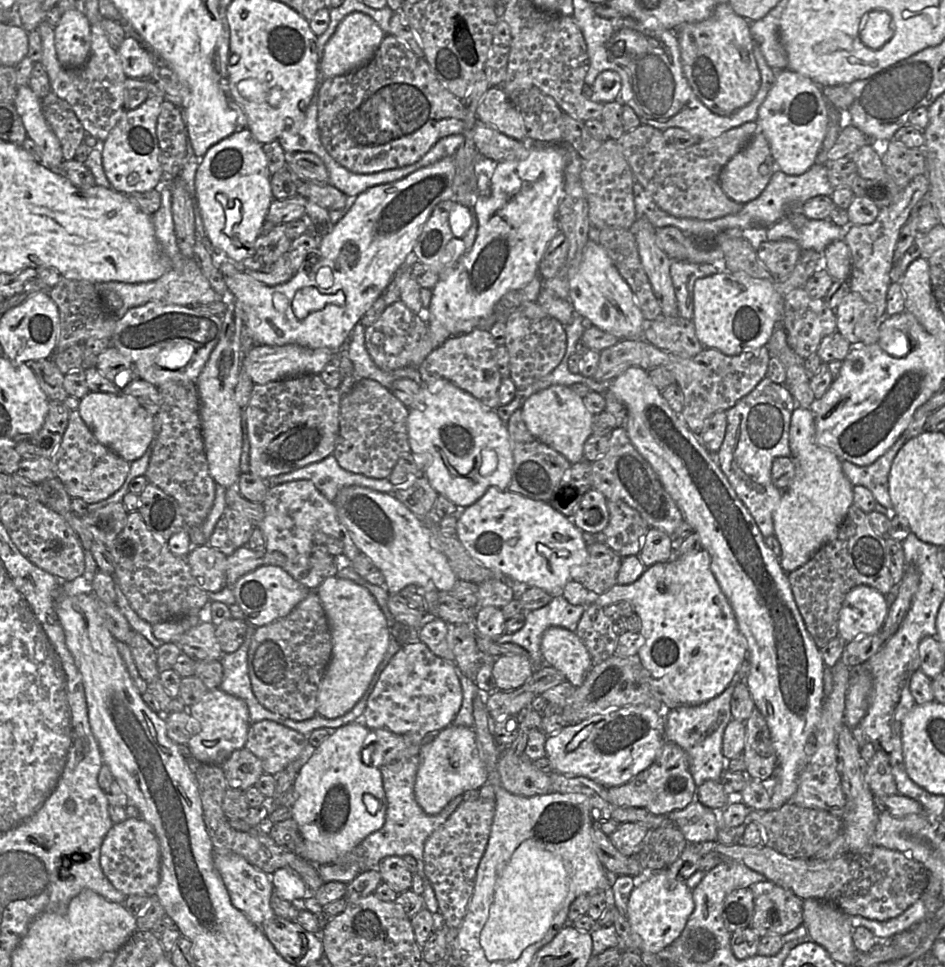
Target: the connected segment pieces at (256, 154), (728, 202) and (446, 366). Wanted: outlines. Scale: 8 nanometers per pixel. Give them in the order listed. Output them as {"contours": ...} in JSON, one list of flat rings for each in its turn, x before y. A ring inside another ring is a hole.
{"contours":[[[238,128,229,137,212,145,201,158,195,176,195,202,200,209,205,231,212,245,225,252,238,271,244,271,245,267,237,263,242,263,252,254,274,199,263,145,256,141,249,128]],[[746,122,732,128,716,138,699,141,687,148,676,149,663,137,663,130,640,124,637,128,625,132,617,142,627,160,635,180,650,194,663,211,677,218,714,220,727,215,737,214,743,207,726,196,719,184,719,174,726,163,738,153,759,131,756,122]],[[474,329,470,333,452,336,435,348,417,367,420,383,428,385,438,380,447,380,473,395,485,406,497,409,500,406,499,387,502,380,496,360,497,347,487,329]]]}

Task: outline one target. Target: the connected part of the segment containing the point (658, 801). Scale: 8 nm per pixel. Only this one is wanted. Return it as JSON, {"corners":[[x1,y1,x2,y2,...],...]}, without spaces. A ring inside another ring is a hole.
{"corners":[[666,741,655,761,647,769,621,786,608,788,608,796,617,806,644,808,656,815,667,815,685,808,695,800,696,790,687,753,677,744]]}

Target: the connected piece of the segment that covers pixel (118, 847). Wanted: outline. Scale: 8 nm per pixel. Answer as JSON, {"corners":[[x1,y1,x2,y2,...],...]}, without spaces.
{"corners":[[128,818,111,826,101,845,101,868,126,897,152,895,160,881,160,846,153,827,142,818]]}

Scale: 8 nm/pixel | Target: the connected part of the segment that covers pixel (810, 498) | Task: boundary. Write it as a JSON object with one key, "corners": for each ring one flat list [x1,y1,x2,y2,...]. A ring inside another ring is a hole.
{"corners":[[797,407,789,429,791,456,796,464,793,481,773,512,774,536,780,542,780,564,787,573,803,566,823,545,835,540,853,504,853,486,844,475,841,460,815,441,815,414]]}

